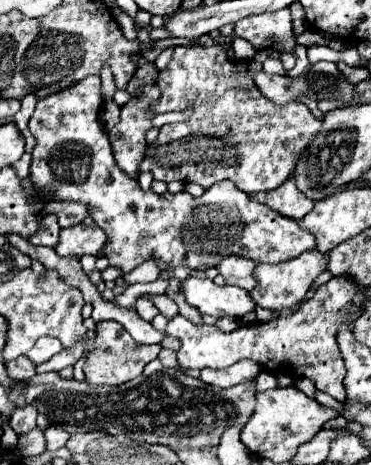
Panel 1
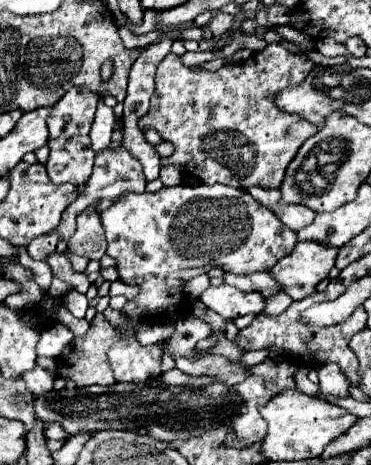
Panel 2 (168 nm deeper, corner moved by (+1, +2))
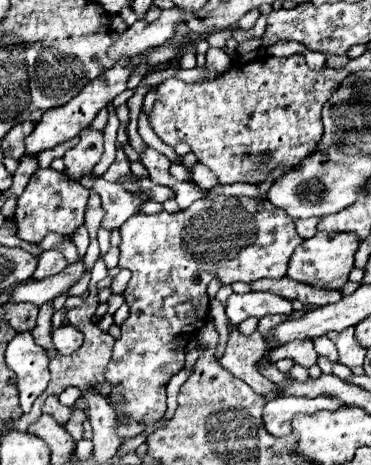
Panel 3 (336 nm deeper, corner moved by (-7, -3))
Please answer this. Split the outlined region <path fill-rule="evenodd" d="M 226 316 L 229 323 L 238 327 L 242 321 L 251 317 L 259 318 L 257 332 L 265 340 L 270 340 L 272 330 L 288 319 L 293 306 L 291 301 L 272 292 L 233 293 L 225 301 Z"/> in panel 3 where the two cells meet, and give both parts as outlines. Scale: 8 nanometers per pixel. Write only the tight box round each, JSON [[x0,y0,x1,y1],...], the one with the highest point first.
[[225,292,293,327],[257,315,288,340]]

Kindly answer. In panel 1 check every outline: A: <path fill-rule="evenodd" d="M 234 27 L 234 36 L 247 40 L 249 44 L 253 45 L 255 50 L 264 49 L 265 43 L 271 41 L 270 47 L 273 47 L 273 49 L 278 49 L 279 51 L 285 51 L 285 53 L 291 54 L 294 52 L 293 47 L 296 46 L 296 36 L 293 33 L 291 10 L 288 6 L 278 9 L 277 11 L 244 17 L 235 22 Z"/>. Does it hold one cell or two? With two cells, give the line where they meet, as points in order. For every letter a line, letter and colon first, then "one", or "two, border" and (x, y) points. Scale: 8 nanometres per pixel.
A: one

